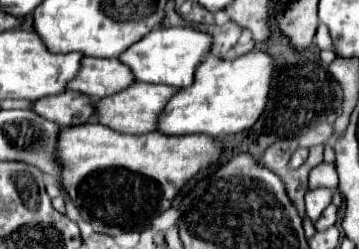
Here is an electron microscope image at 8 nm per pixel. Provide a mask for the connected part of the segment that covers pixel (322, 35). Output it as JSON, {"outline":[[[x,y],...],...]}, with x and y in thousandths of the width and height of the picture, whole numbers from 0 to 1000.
{"outline":[[[889,100],[889,108],[883,108],[877,173],[883,173],[883,189],[889,189],[894,205],[933,205],[933,189],[928,189],[928,165],[922,165],[922,149],[916,149],[916,124],[911,124],[911,108],[905,108],[905,100]]]}

